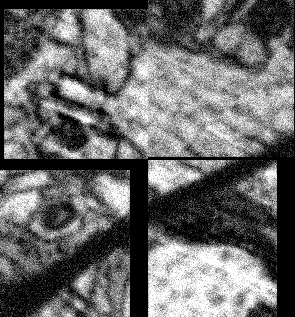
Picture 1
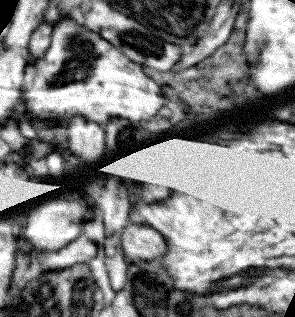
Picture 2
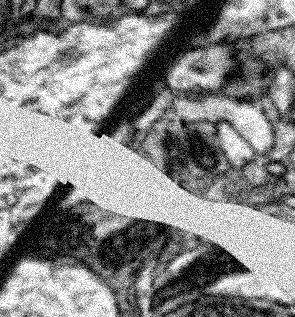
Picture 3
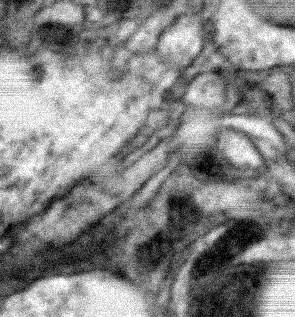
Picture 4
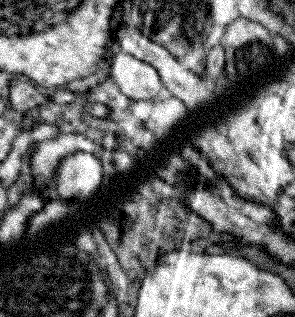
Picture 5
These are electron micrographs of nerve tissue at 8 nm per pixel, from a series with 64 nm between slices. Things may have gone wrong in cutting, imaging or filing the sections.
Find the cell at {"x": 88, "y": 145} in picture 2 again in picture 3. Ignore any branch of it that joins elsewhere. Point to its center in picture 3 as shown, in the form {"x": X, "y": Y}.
{"x": 239, "y": 153}

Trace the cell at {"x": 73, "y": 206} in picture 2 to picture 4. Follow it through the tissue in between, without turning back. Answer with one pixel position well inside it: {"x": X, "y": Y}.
{"x": 182, "y": 42}

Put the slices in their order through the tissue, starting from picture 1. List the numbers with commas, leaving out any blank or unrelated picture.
1, 3, 4, 5, 2

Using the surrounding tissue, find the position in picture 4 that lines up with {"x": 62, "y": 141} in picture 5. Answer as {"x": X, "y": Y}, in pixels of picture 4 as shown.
{"x": 245, "y": 121}

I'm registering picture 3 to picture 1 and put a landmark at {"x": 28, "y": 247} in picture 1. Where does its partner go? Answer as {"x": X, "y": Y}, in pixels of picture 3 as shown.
{"x": 239, "y": 184}

